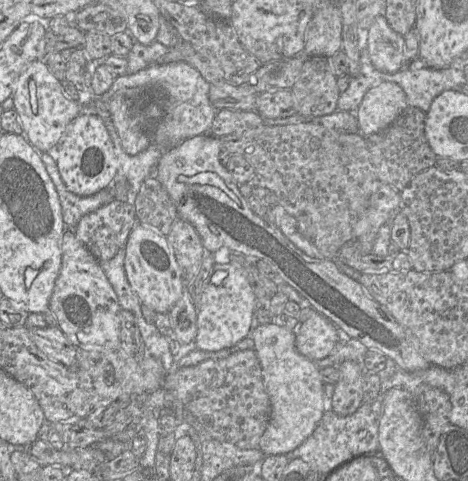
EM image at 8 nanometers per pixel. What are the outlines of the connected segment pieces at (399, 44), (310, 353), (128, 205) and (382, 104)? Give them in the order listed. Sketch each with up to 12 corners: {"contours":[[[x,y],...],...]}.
{"contours":[[[384,15],[368,30],[373,66],[395,73],[405,66],[405,38]],[[313,312],[295,330],[295,347],[315,361],[339,342],[339,329]],[[112,199],[73,229],[98,262],[125,247],[133,200]],[[398,84],[370,88],[356,111],[359,132],[384,130],[407,107]]]}

